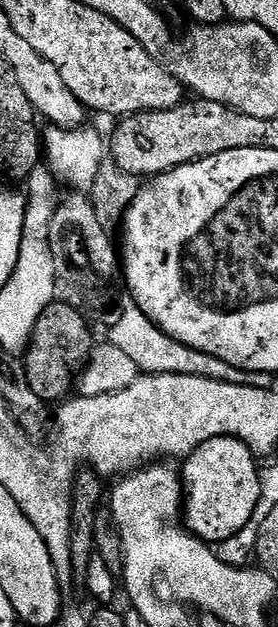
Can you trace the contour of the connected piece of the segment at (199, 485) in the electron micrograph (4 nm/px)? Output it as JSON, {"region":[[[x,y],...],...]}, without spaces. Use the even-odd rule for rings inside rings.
{"region":[[[216,437],[184,458],[183,521],[188,532],[206,543],[222,543],[243,531],[260,501],[258,458],[238,437]]]}

